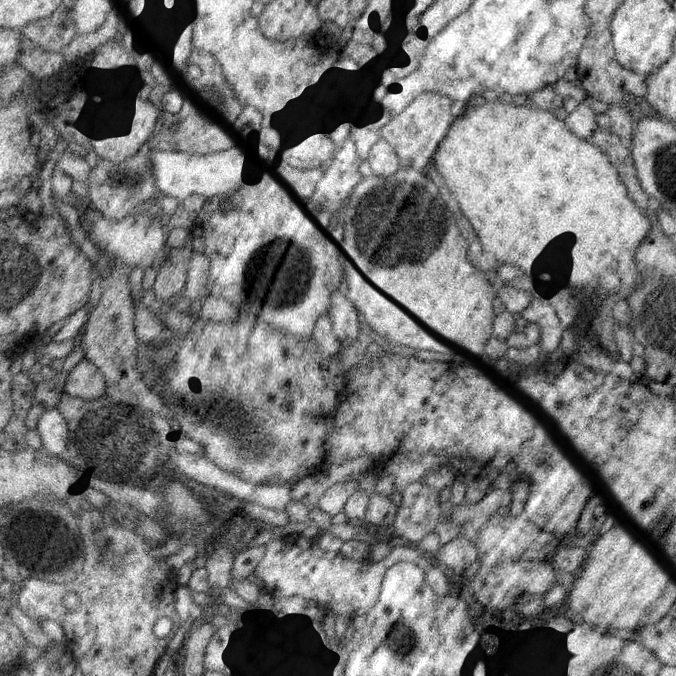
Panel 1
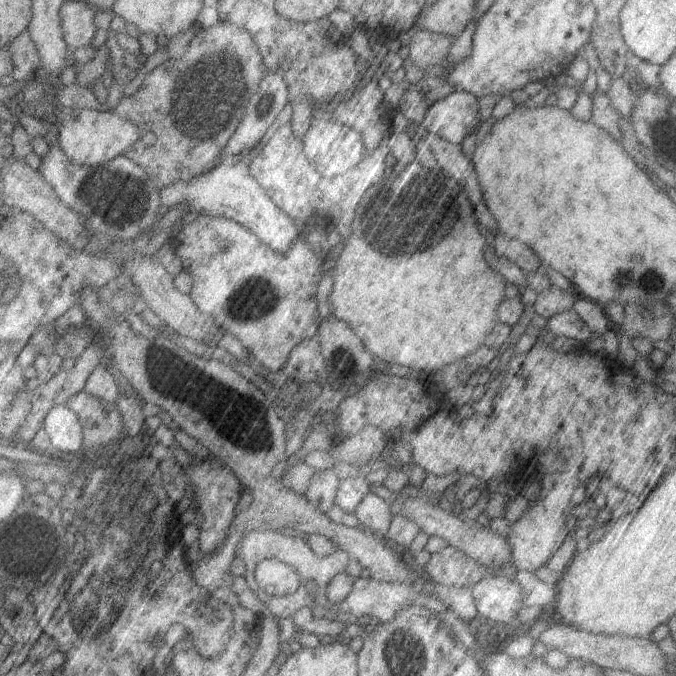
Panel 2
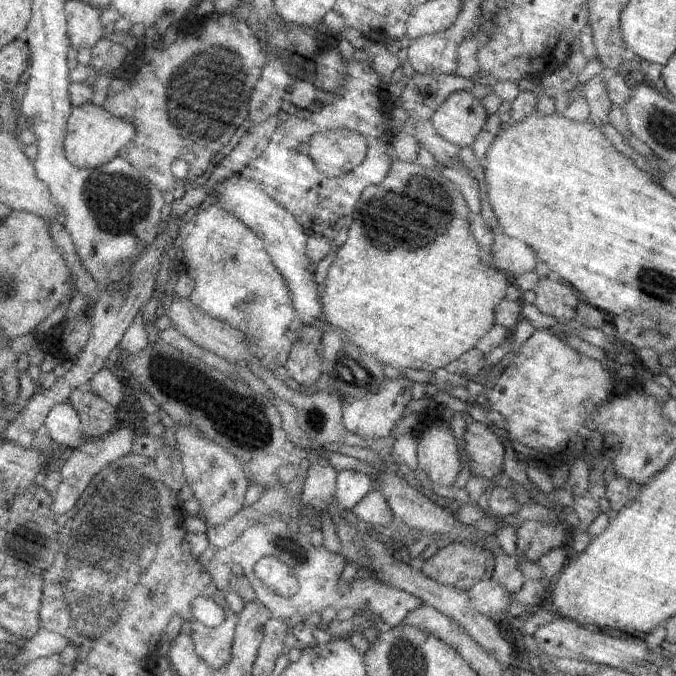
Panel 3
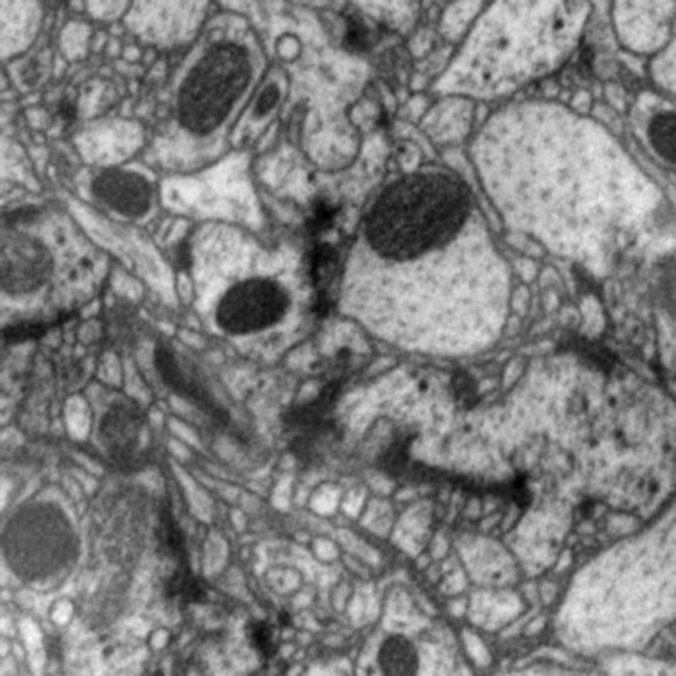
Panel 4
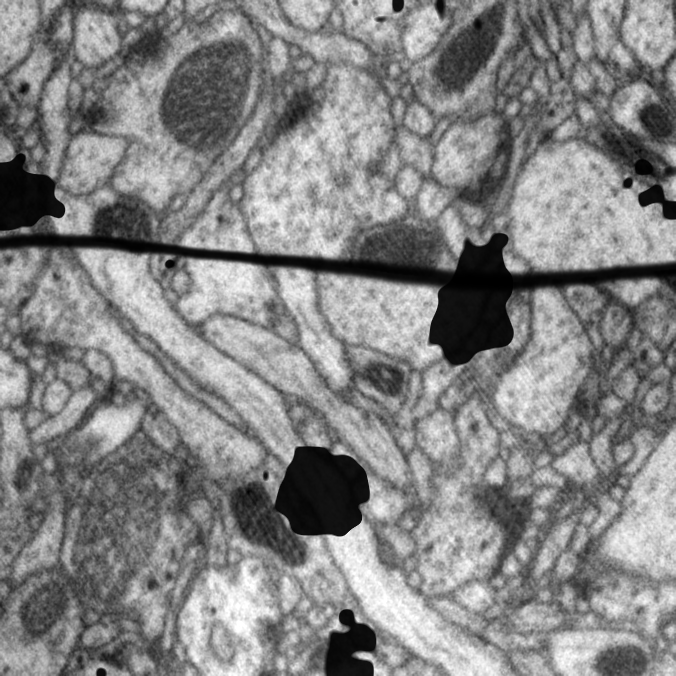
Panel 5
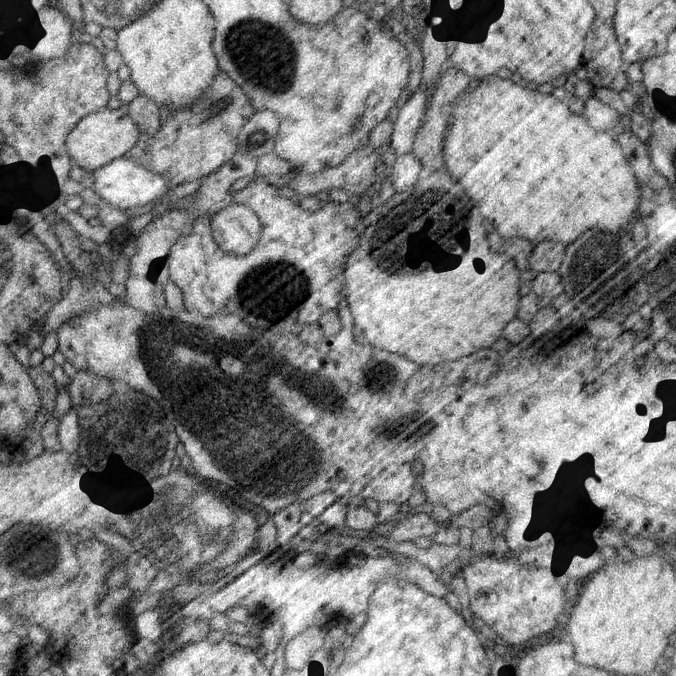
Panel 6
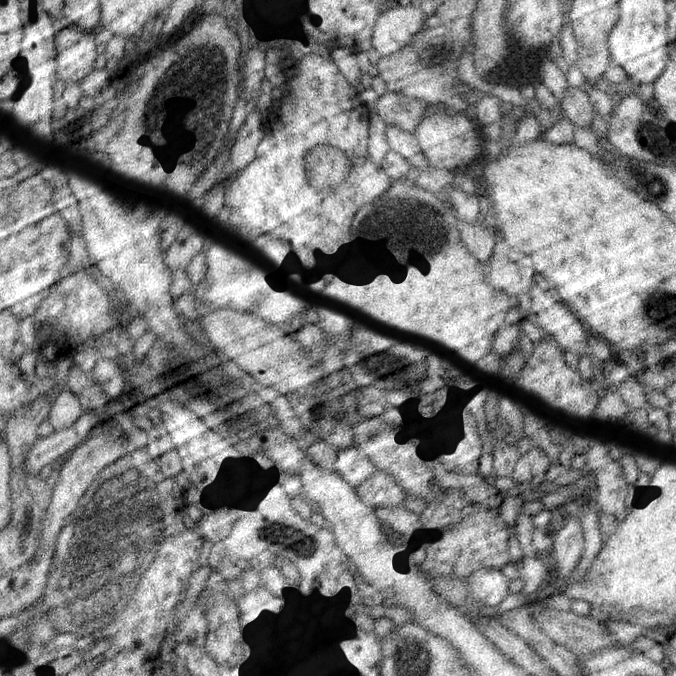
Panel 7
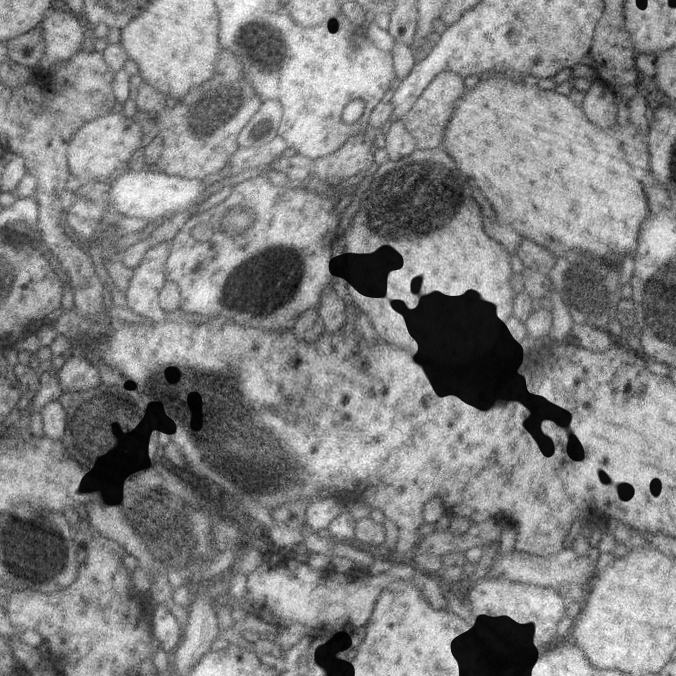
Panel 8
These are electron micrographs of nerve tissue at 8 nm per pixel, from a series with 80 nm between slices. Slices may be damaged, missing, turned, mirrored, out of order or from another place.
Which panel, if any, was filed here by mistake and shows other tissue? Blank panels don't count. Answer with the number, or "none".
none

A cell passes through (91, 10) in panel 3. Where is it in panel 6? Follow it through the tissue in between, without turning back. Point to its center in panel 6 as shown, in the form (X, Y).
(52, 32)

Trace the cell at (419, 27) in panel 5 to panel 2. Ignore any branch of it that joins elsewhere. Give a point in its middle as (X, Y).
(452, 12)

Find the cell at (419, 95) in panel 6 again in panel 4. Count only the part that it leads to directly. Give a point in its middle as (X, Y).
(528, 33)

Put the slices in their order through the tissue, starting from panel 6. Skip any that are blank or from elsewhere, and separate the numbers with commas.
6, 8, 1, 4, 2, 3, 7, 5

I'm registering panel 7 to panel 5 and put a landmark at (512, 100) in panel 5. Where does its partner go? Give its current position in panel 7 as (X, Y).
(491, 105)

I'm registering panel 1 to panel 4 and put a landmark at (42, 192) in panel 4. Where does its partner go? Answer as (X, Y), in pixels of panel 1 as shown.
(44, 191)

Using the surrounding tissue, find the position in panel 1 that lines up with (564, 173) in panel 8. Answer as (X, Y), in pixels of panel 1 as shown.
(550, 193)

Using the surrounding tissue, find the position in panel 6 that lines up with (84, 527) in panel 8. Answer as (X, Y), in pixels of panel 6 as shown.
(85, 531)

